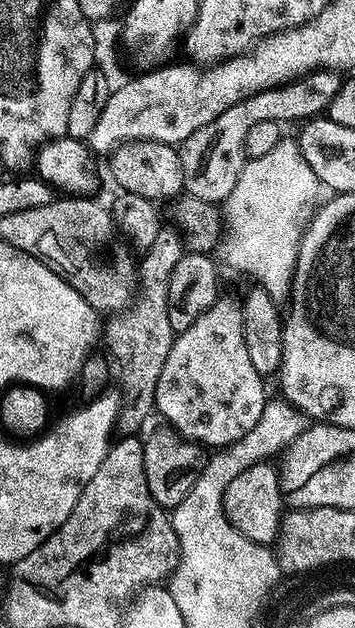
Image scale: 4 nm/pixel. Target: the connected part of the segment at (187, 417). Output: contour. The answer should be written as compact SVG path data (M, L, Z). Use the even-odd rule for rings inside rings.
M218 299L216 303L202 317L195 319L195 323L191 323L191 327L187 327L187 331L176 334L173 339L173 346L167 355L167 363L163 363L163 371L159 375L159 383L155 387L155 399L157 400L155 409L158 414L162 413L175 428L179 429L184 438L202 443L204 446L224 447L233 445L247 435L247 431L251 431L251 427L255 427L255 423L259 423L259 415L263 415L263 407L267 400L265 394L266 382L259 375L259 371L255 371L255 367L251 367L251 355L247 355L247 343L245 342L245 319L241 314L242 306L233 301L225 301Z

